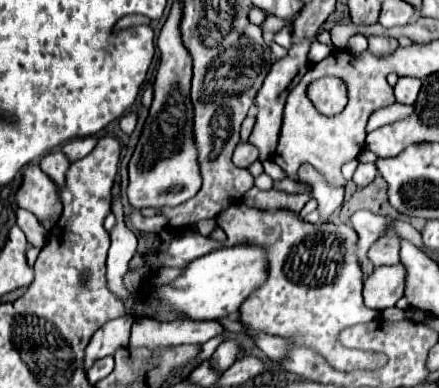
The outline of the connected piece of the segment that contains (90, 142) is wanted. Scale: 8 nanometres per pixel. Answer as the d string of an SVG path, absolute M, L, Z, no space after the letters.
M80 137L80 139L72 139L66 145L62 145L62 153L70 159L70 161L78 161L82 157L86 157L94 147L96 147L96 137Z

